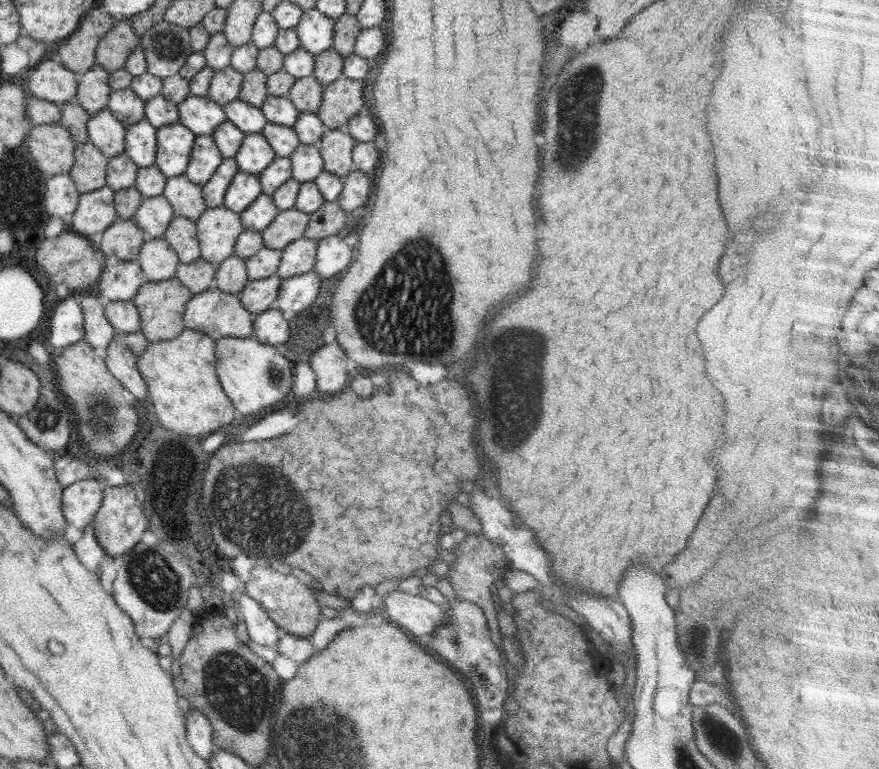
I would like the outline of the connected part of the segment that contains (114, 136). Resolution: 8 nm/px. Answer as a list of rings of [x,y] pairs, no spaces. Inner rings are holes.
[[[104,108],[91,115],[86,123],[89,142],[94,144],[108,160],[125,152],[125,126]]]

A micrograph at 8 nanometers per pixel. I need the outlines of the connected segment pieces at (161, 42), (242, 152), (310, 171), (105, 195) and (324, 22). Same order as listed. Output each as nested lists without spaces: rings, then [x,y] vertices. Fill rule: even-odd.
[[[164,20],[151,26],[141,37],[147,72],[158,78],[168,78],[178,71],[193,53],[189,29]]]
[[[250,133],[244,137],[235,160],[238,169],[258,176],[274,161],[275,152],[261,133]]]
[[[301,143],[289,158],[292,162],[291,178],[300,183],[313,181],[324,170],[318,146]]]
[[[108,185],[92,192],[79,193],[79,204],[69,229],[84,237],[103,233],[118,218],[114,193]]]
[[[310,9],[302,13],[295,26],[301,47],[317,55],[333,46],[335,19],[324,16],[319,10]]]

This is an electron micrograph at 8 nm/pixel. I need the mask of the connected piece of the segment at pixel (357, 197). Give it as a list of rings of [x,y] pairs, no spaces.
[[[361,170],[349,172],[343,178],[343,189],[337,202],[340,208],[351,217],[355,216],[357,208],[367,204],[372,191],[372,178]]]

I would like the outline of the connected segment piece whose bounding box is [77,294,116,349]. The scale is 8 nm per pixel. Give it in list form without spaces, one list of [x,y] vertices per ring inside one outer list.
[[[80,294],[78,299],[79,305],[82,307],[84,324],[85,324],[85,340],[95,348],[107,348],[112,338],[116,334],[115,328],[108,322],[105,315],[105,308],[98,301],[98,297],[88,294],[86,298]]]

